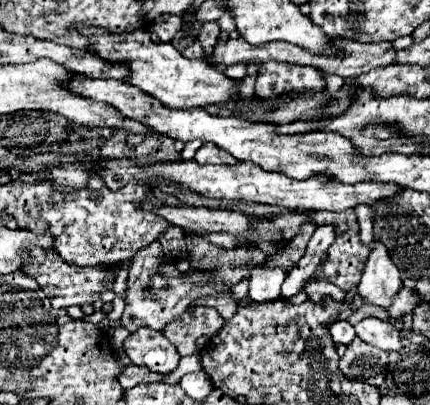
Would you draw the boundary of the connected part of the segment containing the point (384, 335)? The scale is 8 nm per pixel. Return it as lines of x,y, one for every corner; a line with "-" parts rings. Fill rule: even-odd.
379,318
361,320
355,326
355,332
363,342
367,342
371,346
377,346
377,348
381,348
385,352
399,352
403,348
399,330
393,324
383,322

